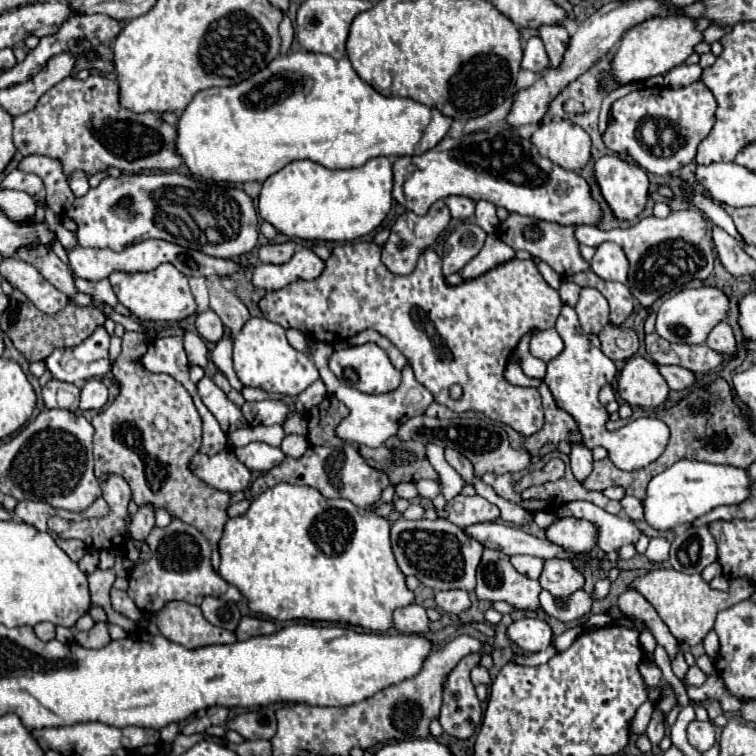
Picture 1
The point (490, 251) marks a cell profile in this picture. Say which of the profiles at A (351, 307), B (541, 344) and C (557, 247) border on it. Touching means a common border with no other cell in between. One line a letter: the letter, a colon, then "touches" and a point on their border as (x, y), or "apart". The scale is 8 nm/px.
A: touches (489, 270)
B: apart
C: touches (504, 242)

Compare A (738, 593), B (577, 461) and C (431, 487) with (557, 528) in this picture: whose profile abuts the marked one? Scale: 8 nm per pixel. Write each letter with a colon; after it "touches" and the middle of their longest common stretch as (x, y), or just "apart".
A: apart
B: apart
C: apart

